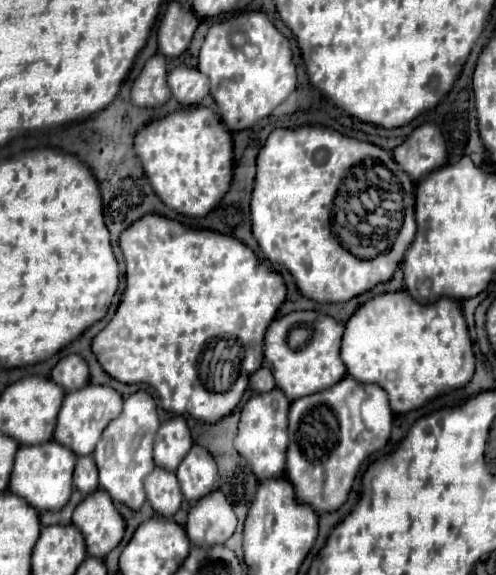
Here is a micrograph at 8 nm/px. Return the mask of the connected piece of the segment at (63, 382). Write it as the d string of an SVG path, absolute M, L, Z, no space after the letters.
M68 354L52 368L50 376L66 392L72 392L88 382L88 364L80 354Z

